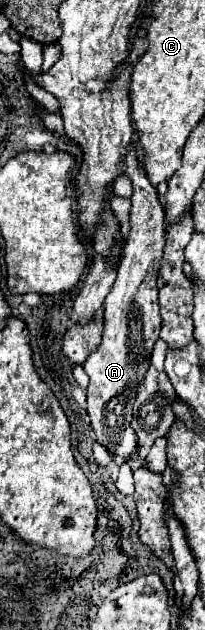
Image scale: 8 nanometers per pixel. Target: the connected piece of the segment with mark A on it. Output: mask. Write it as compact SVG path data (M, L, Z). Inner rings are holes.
M135 143L127 155L127 177L133 181L129 215L131 233L125 243L125 255L117 271L115 285L103 301L103 341L83 365L85 373L89 375L87 415L91 417L95 439L117 461L131 461L137 449L137 437L131 429L131 407L135 401L135 385L143 379L147 365L151 365L151 351L159 339L161 315L157 301L157 269L165 245L165 215L157 197L157 189L147 181L147 177L143 177L143 169L139 169Z

